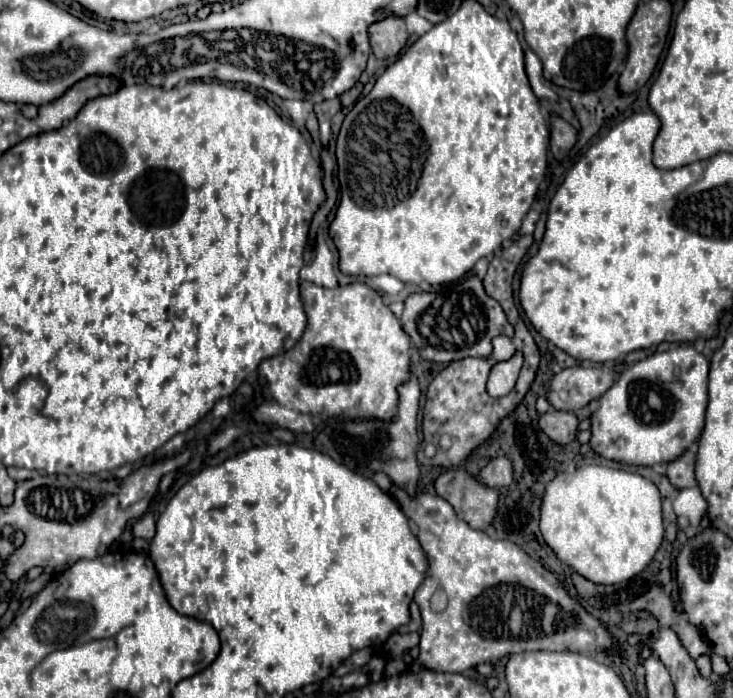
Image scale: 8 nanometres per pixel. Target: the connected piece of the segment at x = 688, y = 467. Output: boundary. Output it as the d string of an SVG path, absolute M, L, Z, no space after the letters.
M691 444L679 458L667 464L667 478L675 488L691 488L697 486L695 482L695 456L697 456L697 446Z

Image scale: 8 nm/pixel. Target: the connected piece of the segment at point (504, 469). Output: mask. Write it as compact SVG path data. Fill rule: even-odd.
M507 456L495 458L477 474L477 478L491 488L505 488L513 482L513 462Z

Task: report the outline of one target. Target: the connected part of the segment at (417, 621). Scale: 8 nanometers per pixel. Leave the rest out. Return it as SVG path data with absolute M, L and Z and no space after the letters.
M411 604L411 620L407 622L407 624L403 624L397 632L401 632L401 634L409 634L409 632L417 632L419 628L421 628L421 614L419 614L419 608L417 608L417 604Z

